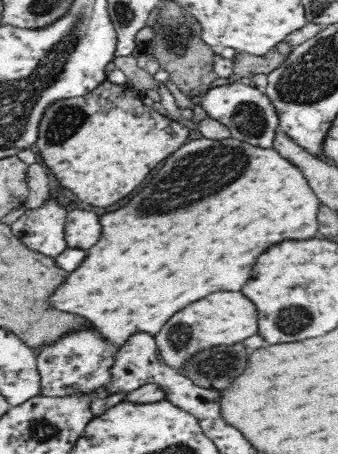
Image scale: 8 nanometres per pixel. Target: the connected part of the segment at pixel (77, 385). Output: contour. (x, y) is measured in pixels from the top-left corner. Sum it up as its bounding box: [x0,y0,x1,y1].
[38,136,320,397]

